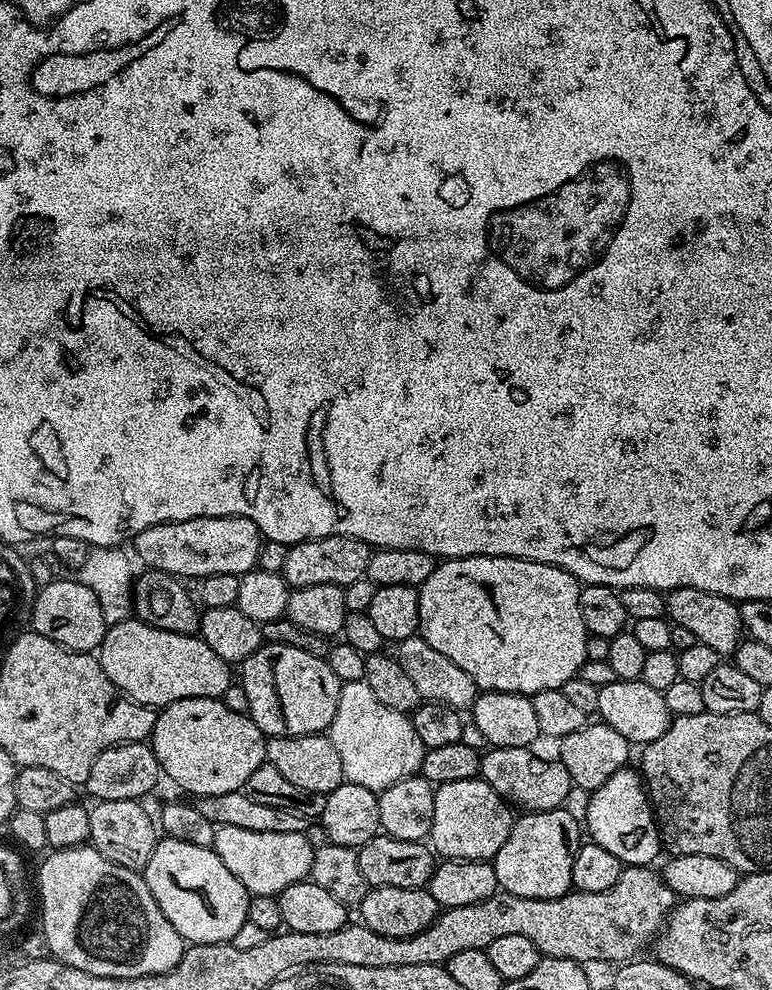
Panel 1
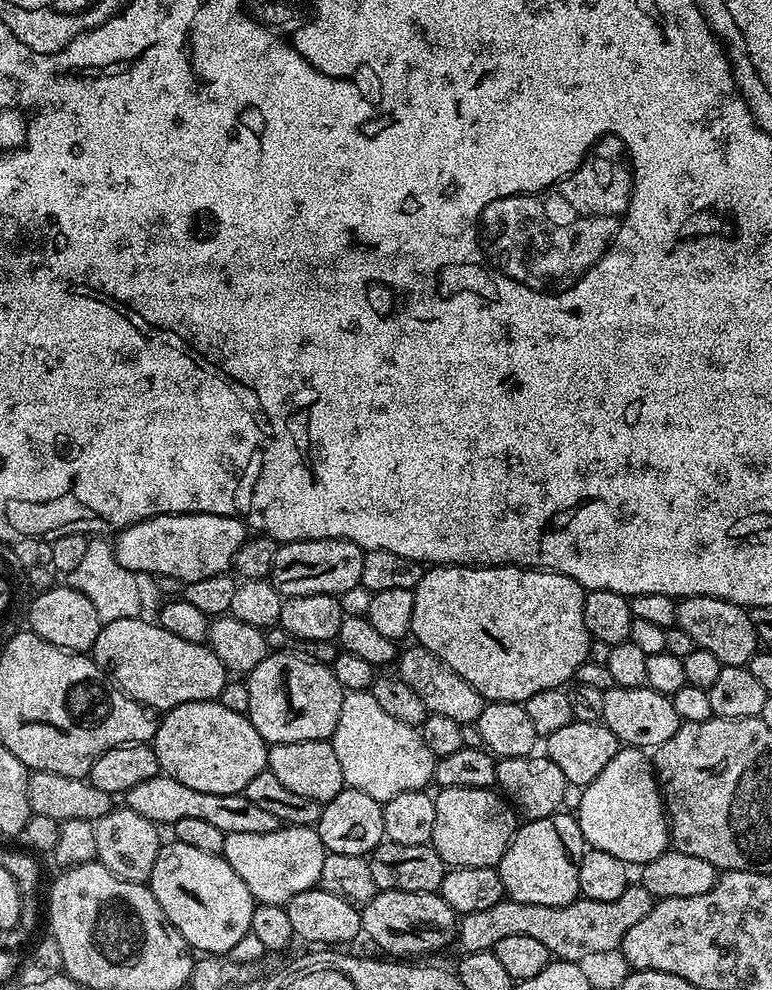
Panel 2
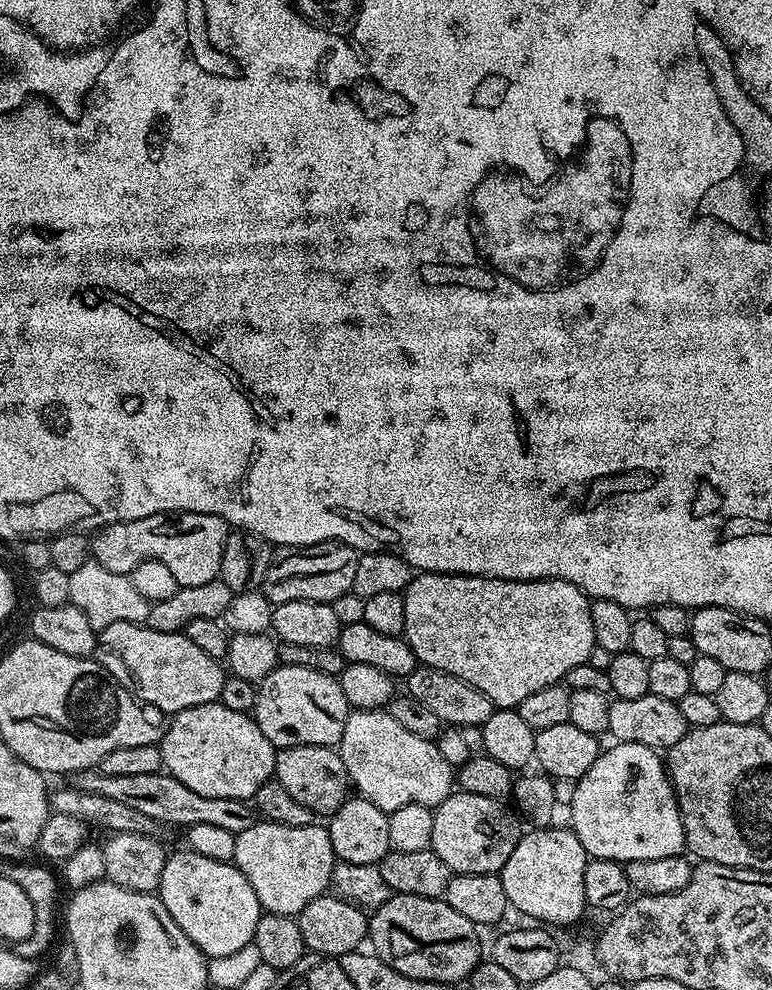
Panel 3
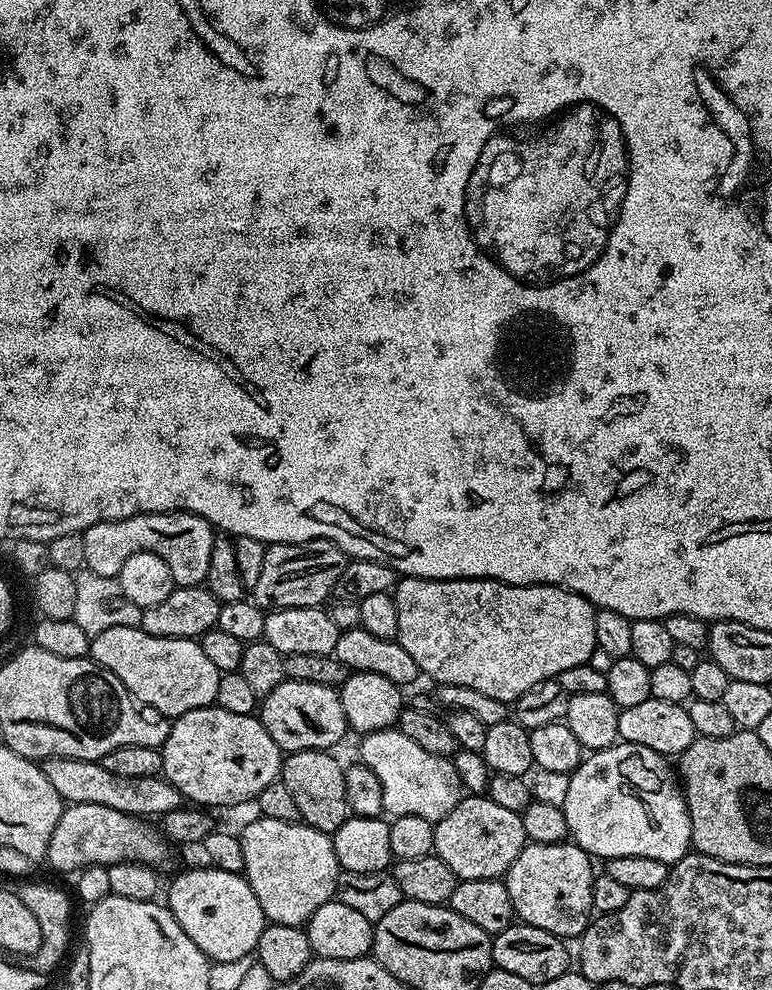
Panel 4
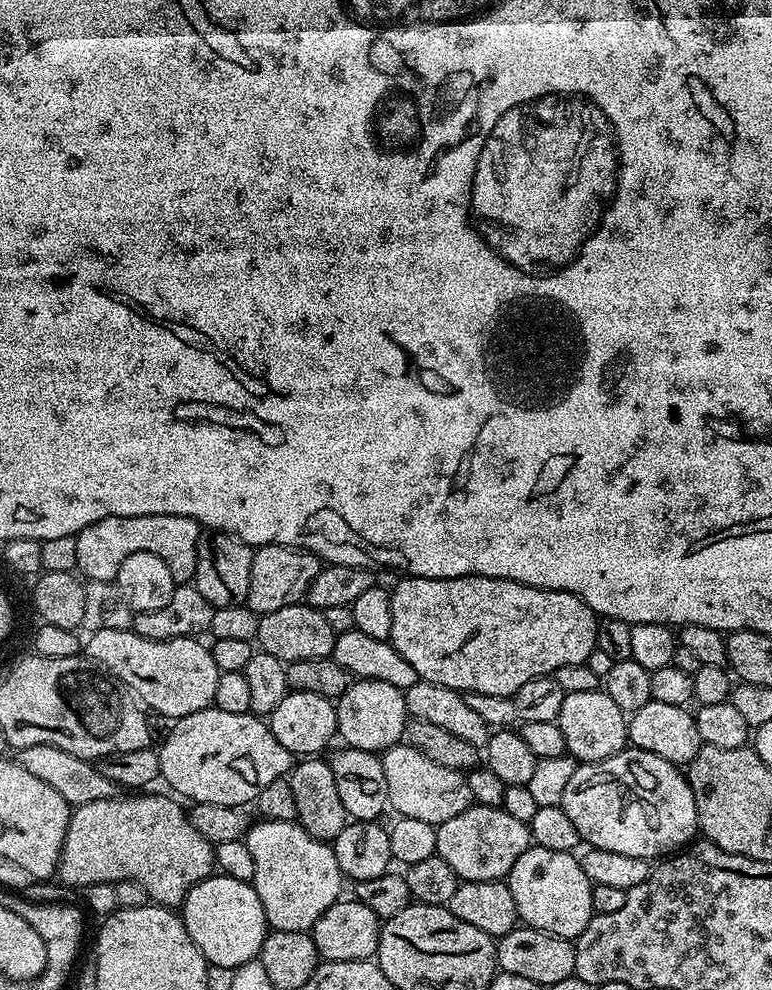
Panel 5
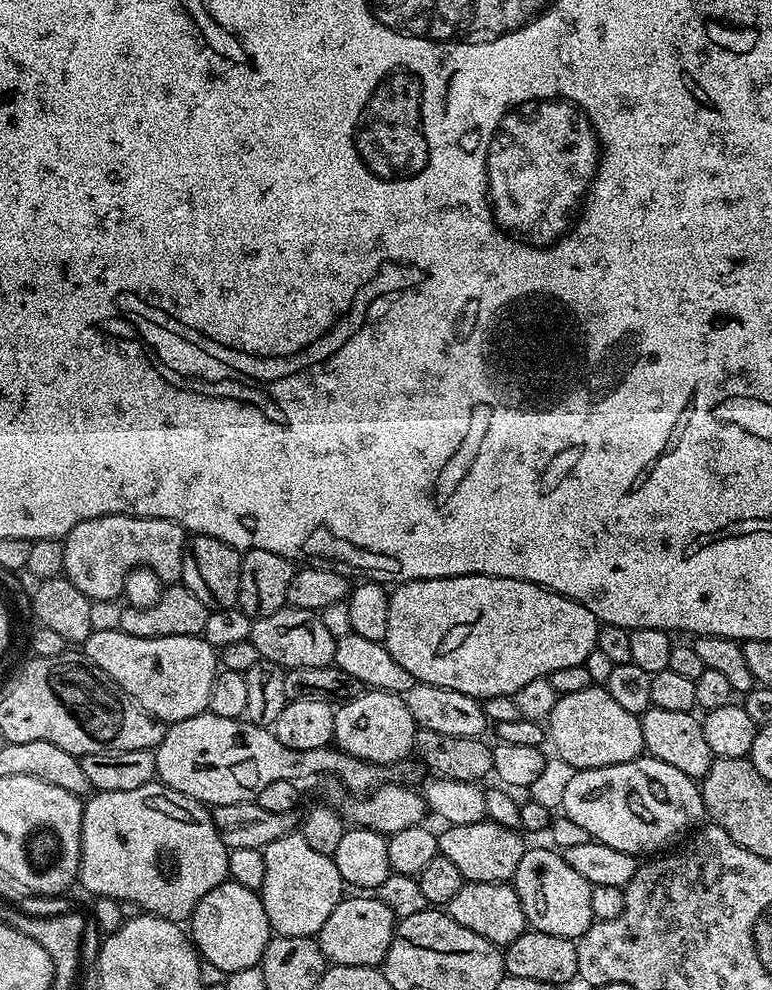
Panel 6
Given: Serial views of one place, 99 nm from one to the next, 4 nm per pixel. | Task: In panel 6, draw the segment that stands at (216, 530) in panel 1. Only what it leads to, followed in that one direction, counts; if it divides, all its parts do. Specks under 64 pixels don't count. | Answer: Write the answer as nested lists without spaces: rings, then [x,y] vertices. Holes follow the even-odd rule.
[[[103,516],[78,522],[63,537],[63,575],[91,601],[115,601],[123,593],[124,580],[135,568],[148,568],[164,586],[181,583],[185,529],[172,520],[145,516]]]

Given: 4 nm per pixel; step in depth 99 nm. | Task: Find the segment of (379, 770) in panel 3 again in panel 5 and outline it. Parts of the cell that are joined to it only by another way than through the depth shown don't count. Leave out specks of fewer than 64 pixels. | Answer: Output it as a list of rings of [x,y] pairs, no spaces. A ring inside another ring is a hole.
[[[407,742],[388,748],[382,753],[382,759],[386,770],[388,803],[397,817],[418,818],[438,826],[472,807],[474,801],[467,775],[446,770],[446,766],[438,766],[438,762],[430,762],[426,754],[414,750]]]

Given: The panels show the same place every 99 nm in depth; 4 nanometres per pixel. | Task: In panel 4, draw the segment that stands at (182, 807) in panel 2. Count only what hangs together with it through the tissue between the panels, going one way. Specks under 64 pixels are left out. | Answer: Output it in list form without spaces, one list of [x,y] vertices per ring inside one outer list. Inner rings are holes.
[[[54,756],[43,761],[42,767],[50,786],[58,790],[61,800],[69,804],[93,804],[94,806],[110,806],[110,810],[118,810],[127,816],[141,818],[159,818],[170,810],[178,810],[182,806],[182,797],[175,786],[165,780],[163,775],[150,778],[125,778],[119,774],[110,774],[94,760],[79,760],[69,756]]]

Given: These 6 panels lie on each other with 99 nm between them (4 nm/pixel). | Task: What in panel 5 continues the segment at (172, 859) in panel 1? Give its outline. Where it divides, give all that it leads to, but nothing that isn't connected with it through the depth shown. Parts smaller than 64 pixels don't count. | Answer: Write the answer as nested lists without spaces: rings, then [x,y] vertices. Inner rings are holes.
[[[213,874],[198,882],[186,894],[182,905],[186,934],[198,946],[204,959],[214,966],[237,968],[257,959],[270,929],[256,889],[247,880]]]

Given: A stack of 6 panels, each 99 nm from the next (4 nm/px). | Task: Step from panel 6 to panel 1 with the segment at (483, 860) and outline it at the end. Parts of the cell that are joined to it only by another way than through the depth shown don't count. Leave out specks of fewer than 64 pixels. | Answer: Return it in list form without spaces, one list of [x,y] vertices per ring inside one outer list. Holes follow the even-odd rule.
[[[481,778],[441,784],[434,791],[431,847],[441,857],[450,860],[491,861],[498,850],[502,850],[512,829],[514,815],[511,810],[509,802]]]

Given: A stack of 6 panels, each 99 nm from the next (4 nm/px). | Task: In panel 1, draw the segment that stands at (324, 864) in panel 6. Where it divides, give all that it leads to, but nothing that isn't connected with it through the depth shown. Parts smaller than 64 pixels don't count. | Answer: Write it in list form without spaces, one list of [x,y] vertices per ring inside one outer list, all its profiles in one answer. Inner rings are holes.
[[[230,826],[217,827],[212,848],[222,858],[226,870],[242,882],[242,886],[252,896],[279,897],[282,890],[294,886],[299,880],[308,880],[312,871],[314,844],[307,840],[304,832],[259,832],[258,830],[238,830]]]

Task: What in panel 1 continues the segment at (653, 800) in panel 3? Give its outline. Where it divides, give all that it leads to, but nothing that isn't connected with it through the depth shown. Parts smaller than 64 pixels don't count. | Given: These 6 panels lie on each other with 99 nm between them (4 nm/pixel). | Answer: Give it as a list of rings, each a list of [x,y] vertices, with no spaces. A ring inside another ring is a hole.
[[[628,766],[621,768],[589,795],[586,832],[592,835],[589,836],[591,843],[602,846],[602,850],[610,850],[621,865],[648,866],[662,849],[660,830],[644,781],[639,771],[630,769]]]

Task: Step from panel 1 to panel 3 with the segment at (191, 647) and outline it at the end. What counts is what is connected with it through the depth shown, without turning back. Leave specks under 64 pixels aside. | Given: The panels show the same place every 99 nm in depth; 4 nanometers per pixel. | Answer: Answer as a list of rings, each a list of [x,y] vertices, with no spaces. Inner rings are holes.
[[[120,621],[100,630],[98,640],[116,655],[117,662],[128,671],[133,684],[131,687],[145,705],[153,704],[160,712],[175,714],[194,706],[215,704],[220,699],[226,675],[221,661],[198,650],[198,646],[181,633],[159,632],[144,624]]]

